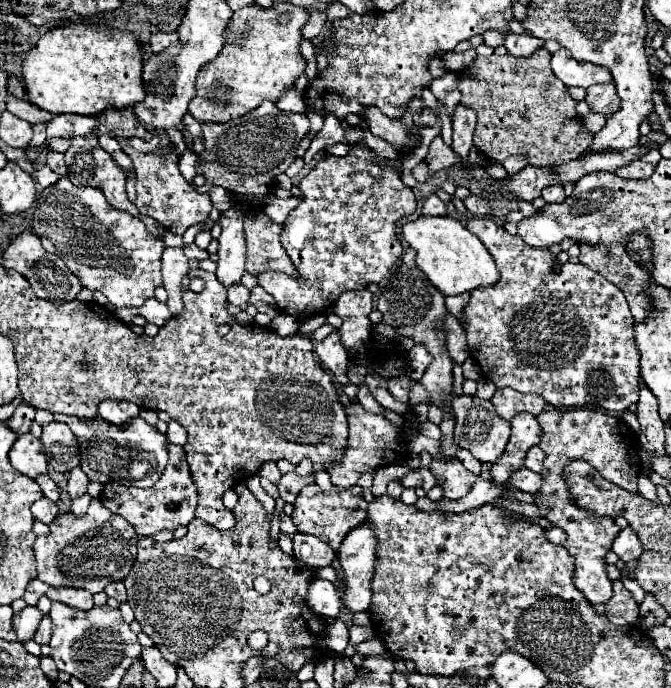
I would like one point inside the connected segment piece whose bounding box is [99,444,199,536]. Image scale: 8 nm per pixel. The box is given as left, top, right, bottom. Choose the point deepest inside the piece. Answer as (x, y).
(171, 503)

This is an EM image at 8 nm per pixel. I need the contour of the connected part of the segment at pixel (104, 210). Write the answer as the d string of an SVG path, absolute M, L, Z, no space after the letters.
M59 178L55 186L49 188L49 196L43 196L43 190L37 194L35 212L33 212L33 228L31 228L43 242L47 252L57 254L63 258L67 268L79 276L81 284L89 290L99 290L107 296L107 300L115 306L143 306L147 298L153 296L155 288L161 286L161 252L163 240L155 238L139 218L111 208L107 204L103 192L99 188L89 186L75 186L69 178Z

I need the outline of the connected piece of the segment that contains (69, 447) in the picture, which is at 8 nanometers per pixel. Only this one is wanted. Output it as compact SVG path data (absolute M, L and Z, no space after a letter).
M51 422L43 426L41 442L45 446L47 464L51 470L65 474L71 468L79 466L79 446L67 424Z

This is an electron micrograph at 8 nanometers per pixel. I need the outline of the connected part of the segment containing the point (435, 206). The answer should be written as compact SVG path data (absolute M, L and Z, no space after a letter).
M431 194L425 204L423 204L423 214L433 214L433 216L445 216L447 208L443 204L443 200L437 194Z

